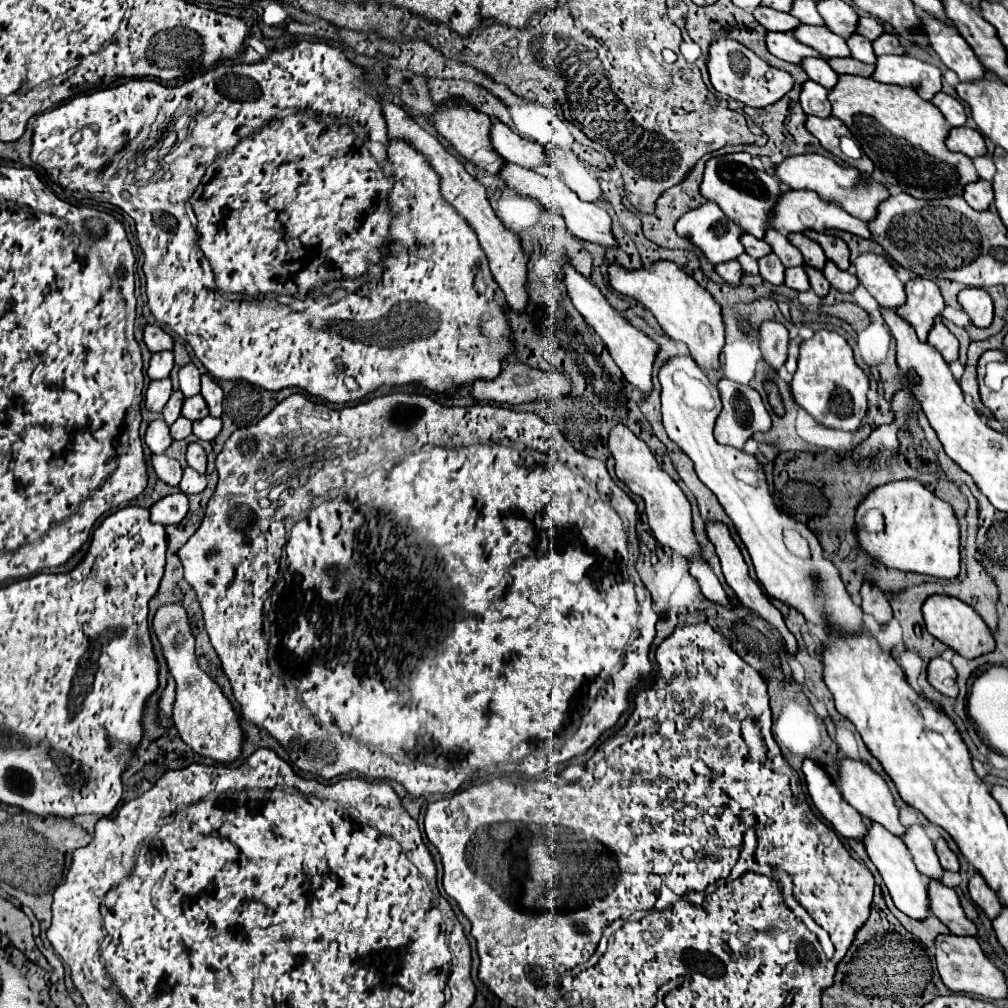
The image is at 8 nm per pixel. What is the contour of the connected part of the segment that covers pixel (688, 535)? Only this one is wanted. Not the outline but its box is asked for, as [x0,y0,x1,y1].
[608,424,736,610]

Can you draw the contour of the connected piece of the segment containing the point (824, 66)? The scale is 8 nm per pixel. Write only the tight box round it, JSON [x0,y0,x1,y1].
[802,58,838,90]

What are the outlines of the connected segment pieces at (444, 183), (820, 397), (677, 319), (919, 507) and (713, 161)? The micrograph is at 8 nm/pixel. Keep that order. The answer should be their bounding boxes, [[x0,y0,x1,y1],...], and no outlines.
[[384,102,530,314],[790,330,870,432],[610,262,726,370],[856,480,960,578],[700,152,780,238]]

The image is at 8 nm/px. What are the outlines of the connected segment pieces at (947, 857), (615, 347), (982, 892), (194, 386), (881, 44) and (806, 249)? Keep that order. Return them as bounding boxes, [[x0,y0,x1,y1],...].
[[936,838,960,872],[564,262,660,396],[968,872,1002,920],[178,364,200,398],[872,34,906,54],[788,234,826,270]]

